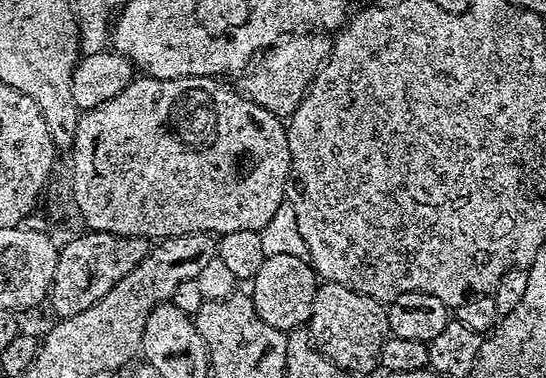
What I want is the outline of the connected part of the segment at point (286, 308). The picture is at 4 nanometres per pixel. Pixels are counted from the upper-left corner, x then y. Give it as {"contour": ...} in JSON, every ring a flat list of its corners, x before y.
{"contour":[[274,255,266,257,262,269,250,282,250,296,267,325,281,331,296,331,308,324,317,288,316,271,305,258]]}

